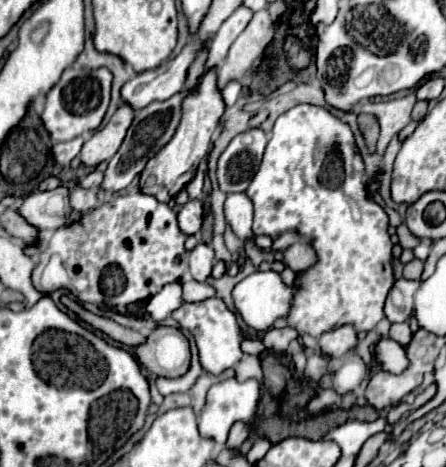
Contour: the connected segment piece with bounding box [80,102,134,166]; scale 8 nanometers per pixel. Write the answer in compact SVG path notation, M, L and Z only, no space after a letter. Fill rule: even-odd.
M122 102L118 106L118 110L114 112L114 116L110 118L110 122L98 130L84 146L80 152L80 160L86 166L98 166L104 160L110 160L112 154L116 154L116 150L120 148L120 142L124 140L124 134L128 132L128 126L132 124L134 118L134 110L132 106L128 106L126 102Z

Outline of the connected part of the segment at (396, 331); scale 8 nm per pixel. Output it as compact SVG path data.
M398 322L398 324L392 324L392 326L390 326L388 336L390 336L392 340L396 340L398 344L406 346L406 344L410 342L410 338L412 338L412 332L410 332L408 322Z

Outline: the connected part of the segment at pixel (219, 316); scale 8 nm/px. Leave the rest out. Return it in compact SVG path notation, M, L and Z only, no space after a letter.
M208 298L204 302L196 302L196 304L182 304L178 310L172 312L172 318L182 328L188 328L192 332L192 336L196 338L198 350L200 350L200 362L202 362L204 370L208 370L212 374L220 374L226 368L232 368L242 358L240 328L238 328L236 316L226 308L226 304L220 298Z

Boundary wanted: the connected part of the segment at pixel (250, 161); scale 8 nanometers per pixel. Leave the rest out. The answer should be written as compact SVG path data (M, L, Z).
M260 128L242 132L230 142L218 160L218 182L222 192L246 192L260 166L266 142L268 138Z

